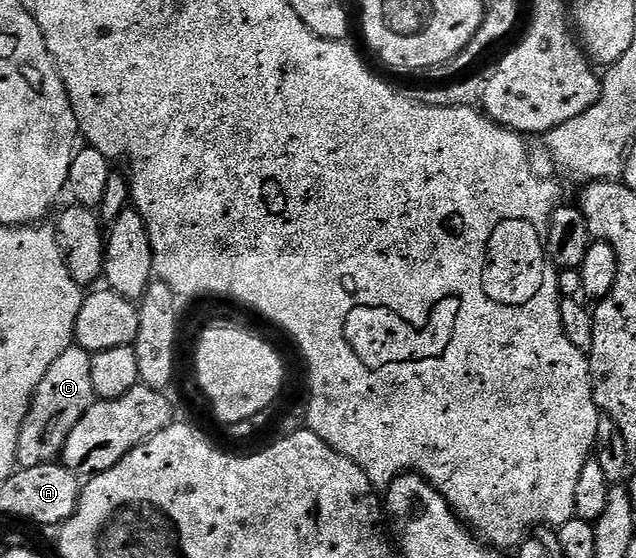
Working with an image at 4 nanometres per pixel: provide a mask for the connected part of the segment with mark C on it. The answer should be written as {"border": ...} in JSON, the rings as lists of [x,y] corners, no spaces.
{"border":[[[74,344],[67,348],[67,352],[63,352],[63,356],[59,356],[59,360],[55,360],[55,364],[51,364],[47,376],[43,376],[33,397],[33,403],[29,405],[29,414],[25,417],[21,439],[17,445],[17,461],[22,467],[35,468],[44,462],[54,461],[64,450],[67,436],[71,436],[71,428],[75,428],[75,424],[79,424],[79,420],[83,420],[83,416],[92,408],[95,401],[91,378],[92,360],[93,355],[88,350]]]}

